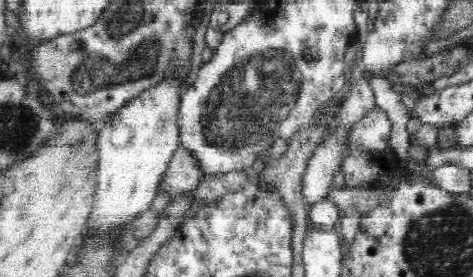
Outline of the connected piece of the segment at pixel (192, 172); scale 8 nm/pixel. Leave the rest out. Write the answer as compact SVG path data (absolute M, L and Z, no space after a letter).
M179 145L173 153L166 173L162 175L162 184L159 191L169 194L182 194L184 191L193 191L199 187L205 174L195 161L190 150Z

